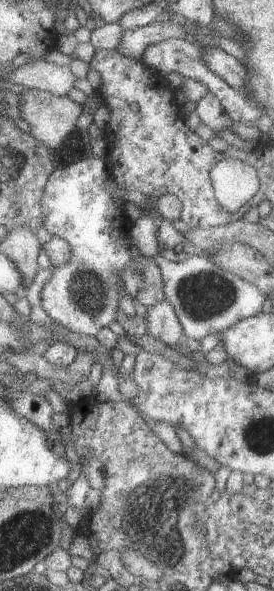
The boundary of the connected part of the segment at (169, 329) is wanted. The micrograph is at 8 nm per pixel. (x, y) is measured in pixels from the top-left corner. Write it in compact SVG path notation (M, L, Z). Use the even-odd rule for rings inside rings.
M168 300L147 308L148 333L155 339L159 339L166 346L176 345L187 339L184 326L180 322L178 312L170 305Z

